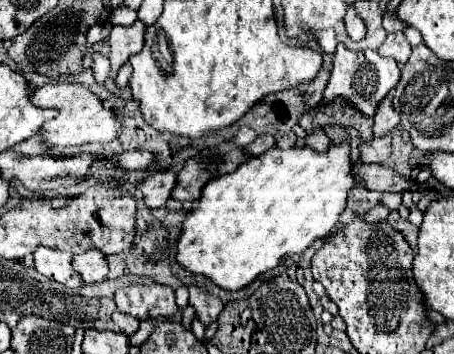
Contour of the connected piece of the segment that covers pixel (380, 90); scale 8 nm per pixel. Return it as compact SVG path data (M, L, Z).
M342 43L336 47L334 53L334 67L330 81L324 89L322 103L332 103L336 99L344 99L348 105L358 109L366 117L374 117L380 101L390 93L392 87L400 81L400 69L394 59L380 57L376 51L350 51Z

